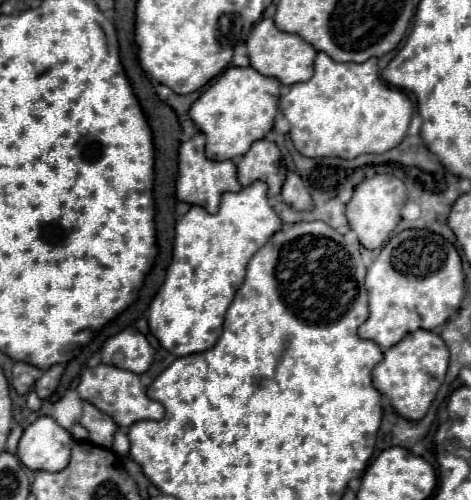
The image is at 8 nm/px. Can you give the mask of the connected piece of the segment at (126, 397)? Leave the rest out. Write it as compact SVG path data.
M99 364L93 370L85 370L81 374L81 382L77 386L79 398L91 402L93 406L97 406L101 412L109 414L113 418L113 422L117 422L119 428L127 428L133 422L139 420L161 420L163 418L163 406L155 400L149 400L145 394L145 388L141 386L141 380L137 374L115 368L115 366L107 366L107 364Z

